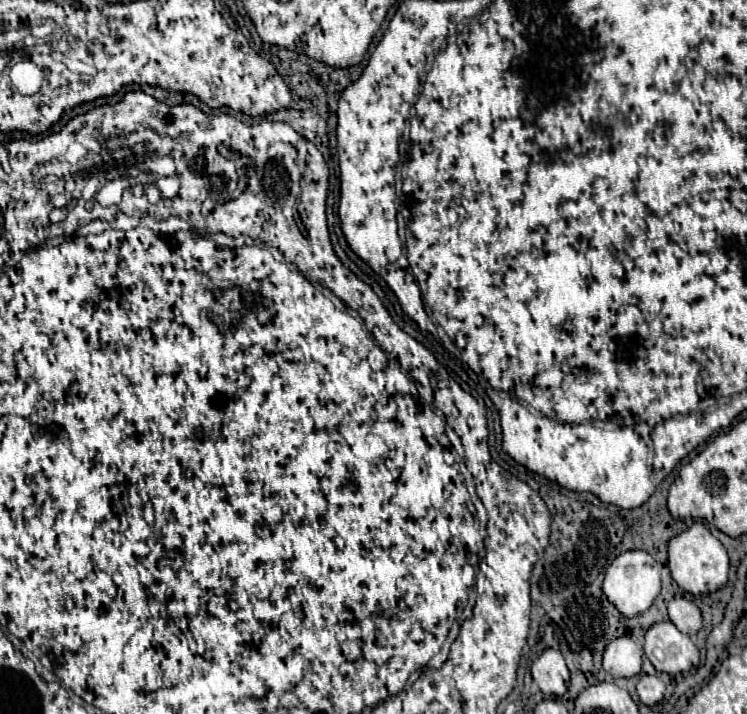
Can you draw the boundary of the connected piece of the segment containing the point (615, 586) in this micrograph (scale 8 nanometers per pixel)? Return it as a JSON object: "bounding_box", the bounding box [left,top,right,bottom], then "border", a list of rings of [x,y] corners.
{"bounding_box":[603,551,661,617],"border":[[[625,551],[613,559],[603,579],[603,593],[625,617],[635,617],[645,613],[661,591],[661,573],[657,561],[645,551]]]}

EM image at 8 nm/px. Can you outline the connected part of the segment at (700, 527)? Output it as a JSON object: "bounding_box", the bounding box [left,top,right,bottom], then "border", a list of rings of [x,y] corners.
{"bounding_box":[669,521,729,595],"border":[[[695,521],[687,531],[673,537],[669,541],[669,569],[677,585],[693,595],[715,593],[729,583],[729,555],[727,549],[721,545],[719,539],[711,535],[711,531],[701,523]]]}

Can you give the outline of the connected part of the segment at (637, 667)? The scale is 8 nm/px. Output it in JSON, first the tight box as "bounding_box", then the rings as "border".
{"bounding_box":[603,637,643,677],"border":[[[629,637],[613,639],[603,655],[603,669],[611,677],[635,677],[641,671],[643,649]]]}

